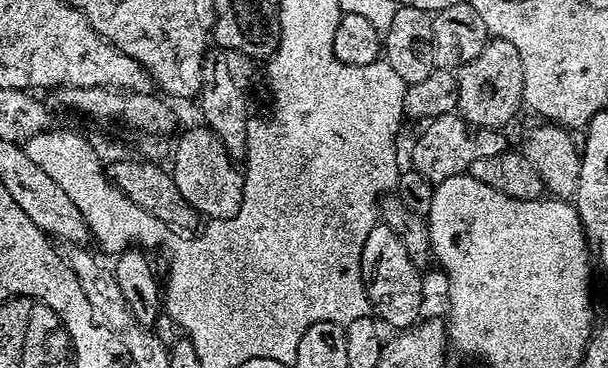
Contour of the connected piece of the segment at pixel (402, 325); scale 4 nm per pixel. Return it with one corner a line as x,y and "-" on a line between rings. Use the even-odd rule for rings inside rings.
378,224
371,228
361,249
361,272
367,276
372,313
382,323
385,321
387,325
394,326
394,331
400,332
409,329
422,317
422,271
411,260
411,256
407,256
407,248
403,248
403,240
399,240
399,236
389,226

